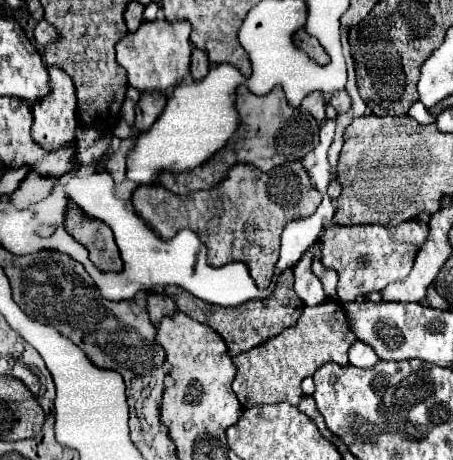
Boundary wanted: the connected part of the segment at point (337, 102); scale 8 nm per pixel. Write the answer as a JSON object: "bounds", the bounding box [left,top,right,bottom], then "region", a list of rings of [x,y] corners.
{"bounds":[331,90,351,112],"region":[[[341,90],[341,92],[333,92],[333,96],[331,96],[331,106],[337,110],[337,112],[347,112],[349,108],[351,108],[351,98],[349,98],[349,94],[345,92],[345,90]]]}

